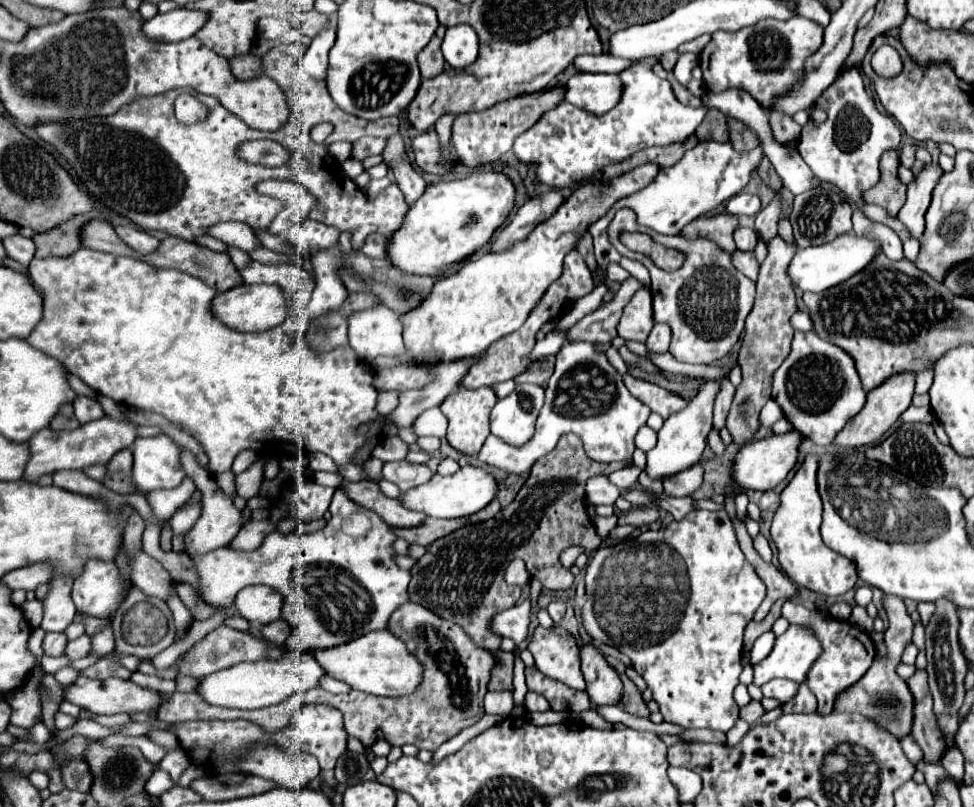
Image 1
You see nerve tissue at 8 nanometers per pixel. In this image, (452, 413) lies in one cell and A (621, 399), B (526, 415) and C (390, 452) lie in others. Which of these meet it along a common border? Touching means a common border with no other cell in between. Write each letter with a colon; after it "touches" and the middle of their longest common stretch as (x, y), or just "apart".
A: touches (481, 445)
B: touches (489, 416)
C: apart

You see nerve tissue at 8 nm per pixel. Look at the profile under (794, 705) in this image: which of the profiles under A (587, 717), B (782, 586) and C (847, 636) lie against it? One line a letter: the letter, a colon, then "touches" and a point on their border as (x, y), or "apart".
A: apart
B: apart
C: touches (812, 694)

